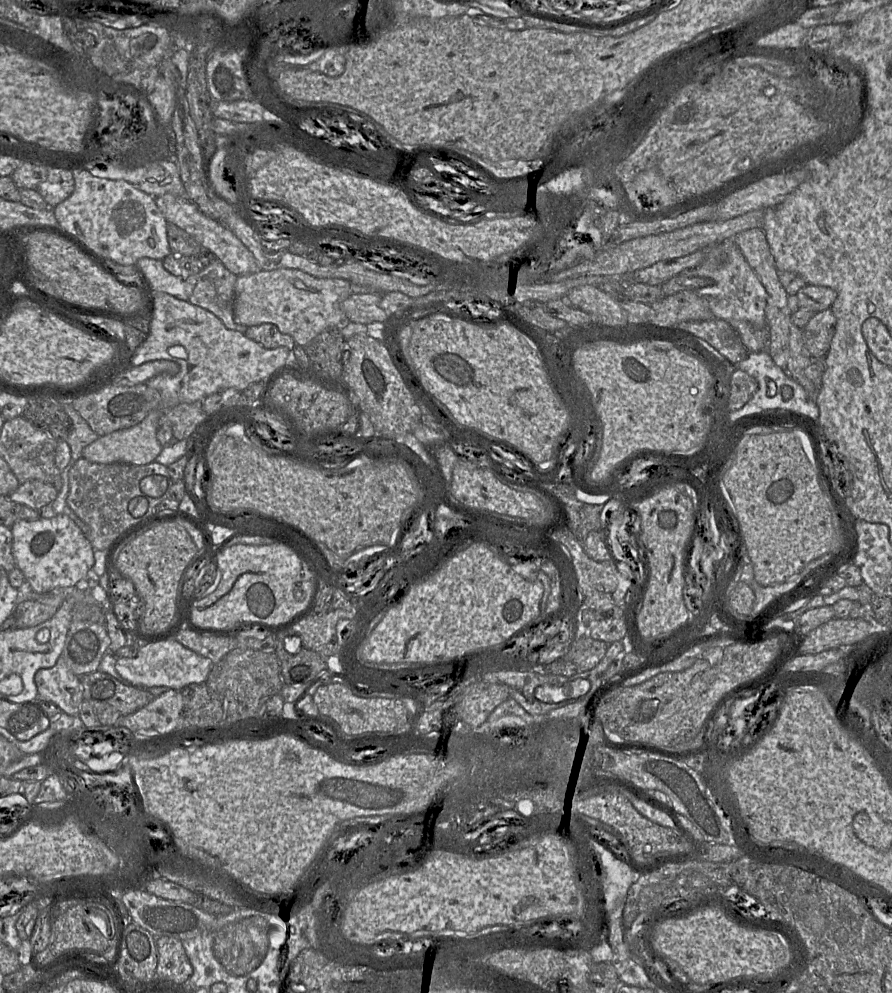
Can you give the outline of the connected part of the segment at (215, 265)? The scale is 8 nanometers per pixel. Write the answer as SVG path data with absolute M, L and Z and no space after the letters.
M217 258L197 275L197 283L188 301L218 317L226 328L245 333L247 326L234 321L237 276Z

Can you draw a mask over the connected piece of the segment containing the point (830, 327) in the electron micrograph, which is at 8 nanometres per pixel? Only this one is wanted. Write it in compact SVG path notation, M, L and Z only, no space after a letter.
M827 308L815 313L802 329L805 347L812 357L825 357L835 333L835 325L836 318L831 308Z

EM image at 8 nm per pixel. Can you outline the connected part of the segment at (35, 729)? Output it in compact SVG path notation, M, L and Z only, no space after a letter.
M23 705L8 719L8 731L20 741L27 741L50 726L48 717L38 706Z

